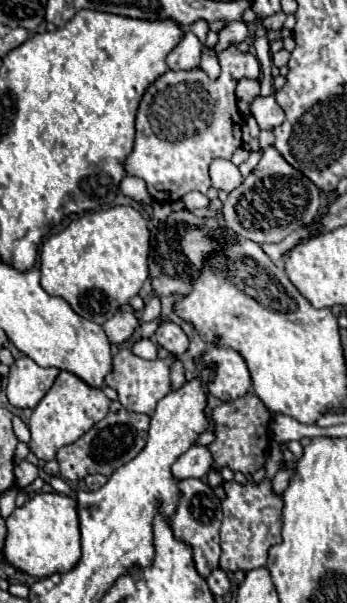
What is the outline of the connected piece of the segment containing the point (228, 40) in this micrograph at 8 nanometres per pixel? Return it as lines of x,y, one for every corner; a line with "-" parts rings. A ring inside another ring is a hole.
232,21
232,23
228,23
228,25
218,33
218,35
220,35
220,41
218,41
218,45
214,47
216,55
222,53
224,49
232,47
232,45
242,43
242,41
246,39
248,31
246,31
246,25
244,25
242,21

